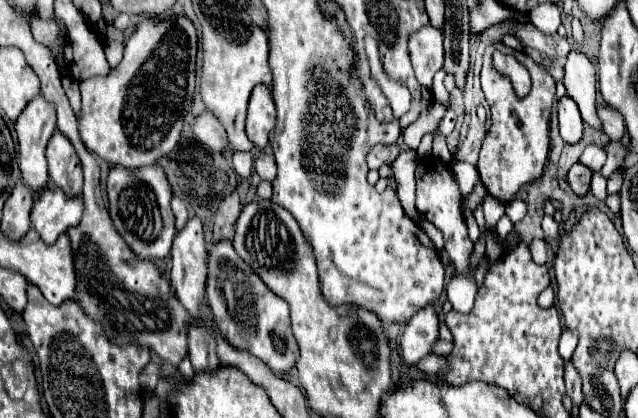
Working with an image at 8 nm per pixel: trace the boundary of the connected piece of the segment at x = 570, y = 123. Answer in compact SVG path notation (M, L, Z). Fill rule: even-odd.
M570 96L560 98L560 102L558 102L558 120L560 120L560 136L568 144L574 144L582 138L582 126L584 124L582 124L578 106Z

